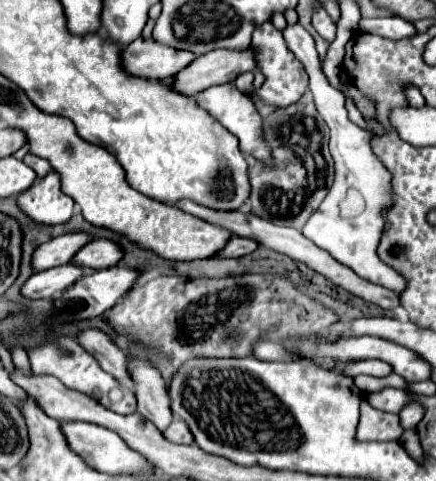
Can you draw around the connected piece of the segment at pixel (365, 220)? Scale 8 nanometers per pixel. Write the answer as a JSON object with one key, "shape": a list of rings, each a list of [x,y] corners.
{"shape":[[[296,22],[296,24],[288,24],[284,28],[282,36],[284,36],[288,48],[304,64],[304,68],[310,76],[310,90],[314,94],[316,108],[330,128],[330,154],[334,158],[334,168],[336,168],[334,184],[332,184],[328,196],[324,198],[320,208],[310,216],[302,234],[308,240],[312,240],[318,248],[326,250],[334,260],[338,260],[344,266],[348,266],[350,270],[354,270],[360,278],[380,284],[380,286],[400,294],[406,290],[404,276],[398,274],[386,262],[382,262],[376,252],[384,224],[386,224],[384,212],[392,208],[392,182],[390,182],[392,174],[388,174],[386,166],[372,152],[372,146],[370,146],[372,134],[368,134],[366,130],[360,130],[356,124],[350,122],[346,106],[344,106],[346,98],[340,90],[334,90],[328,84],[328,80],[320,68],[318,52],[314,48],[314,38],[308,34],[308,30],[302,28],[300,22]]]}

